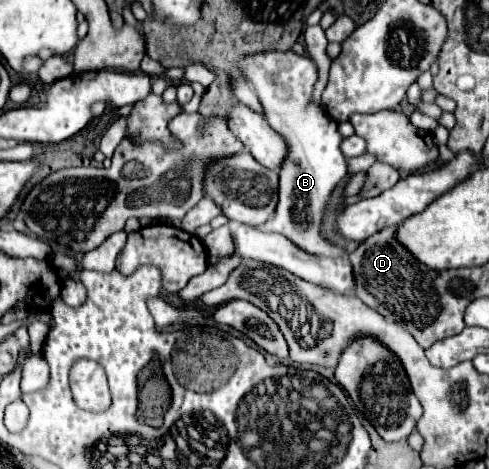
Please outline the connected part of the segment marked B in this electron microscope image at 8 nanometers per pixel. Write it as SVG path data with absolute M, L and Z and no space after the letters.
M267 50L267 52L255 52L255 54L241 56L239 60L235 60L235 68L255 88L257 98L263 106L263 116L269 122L269 126L279 136L283 136L283 140L287 142L287 160L283 160L283 164L279 168L279 204L277 204L275 216L267 224L263 224L263 228L283 234L285 238L289 238L293 244L297 244L307 254L327 256L327 258L345 258L347 250L329 242L321 232L327 202L329 202L335 186L347 176L347 158L341 152L343 136L337 132L337 122L333 122L331 116L327 116L323 112L323 108L313 102L313 88L319 78L315 62L309 56L295 54L293 50L287 50L287 52Z

